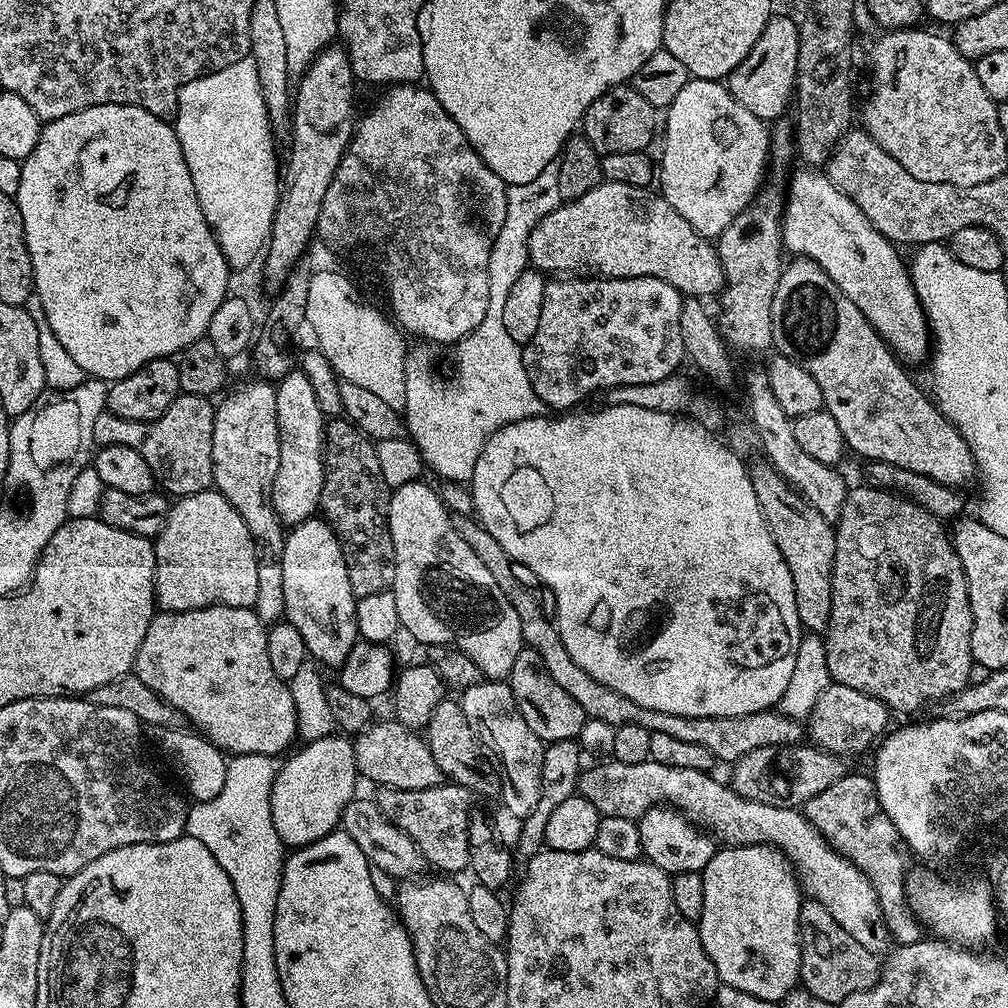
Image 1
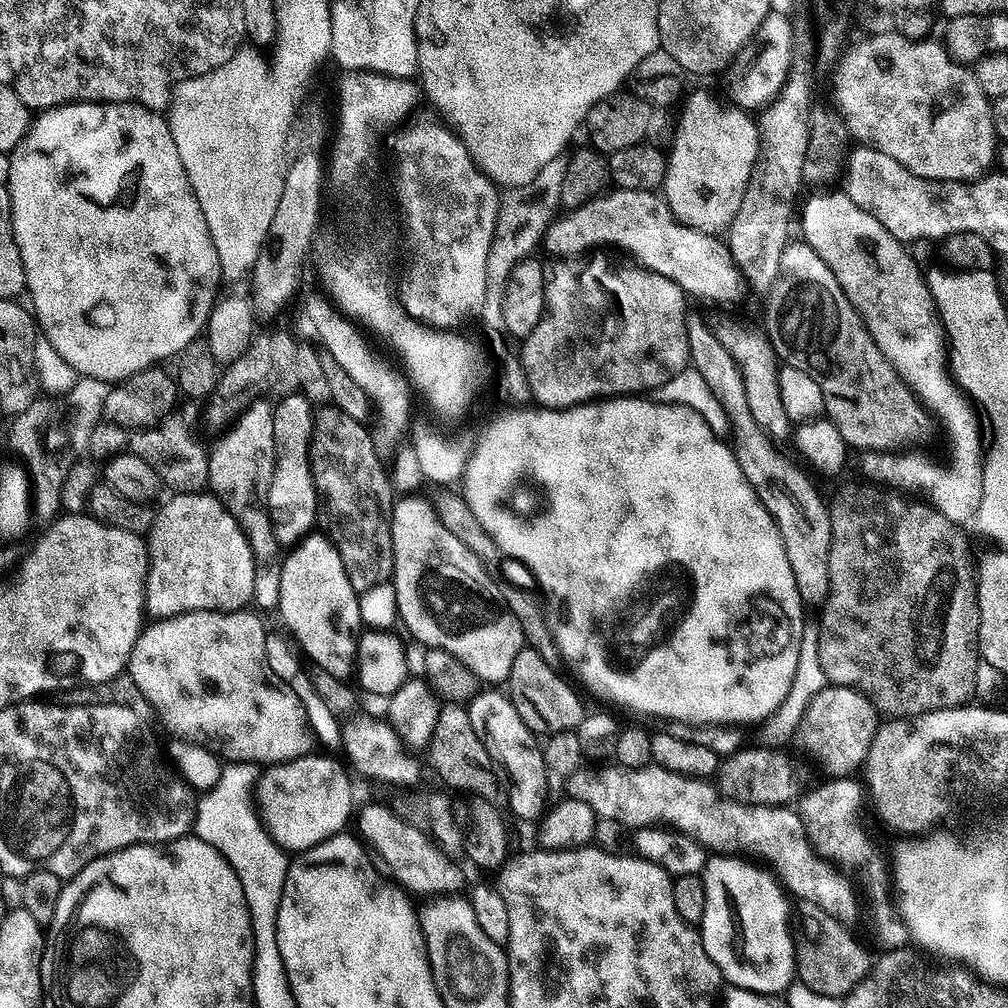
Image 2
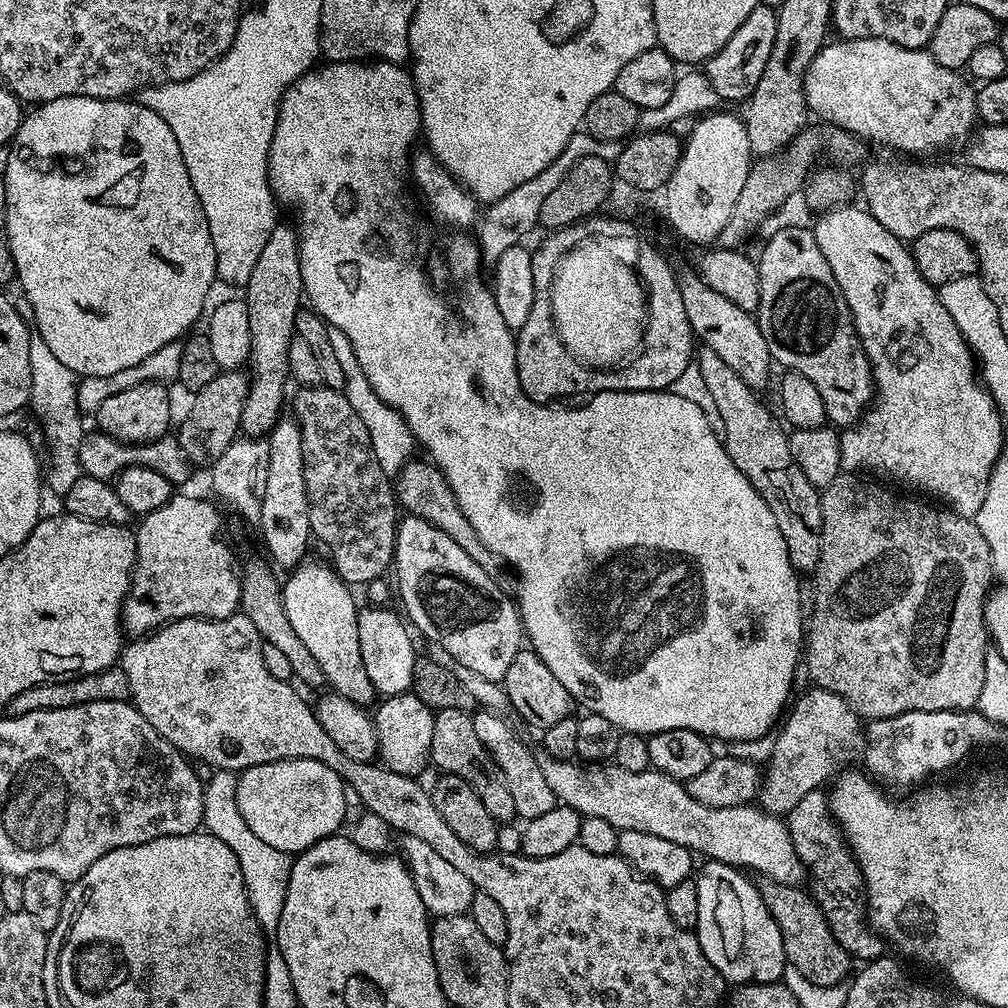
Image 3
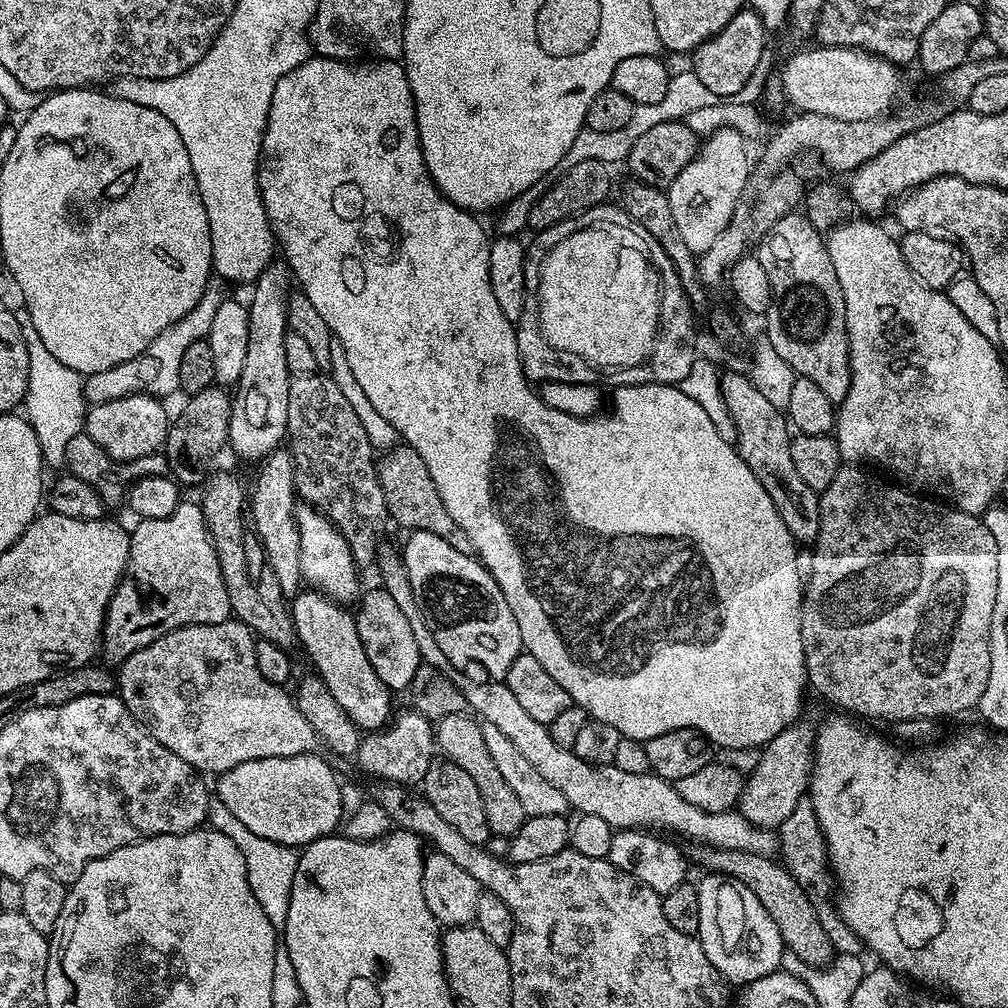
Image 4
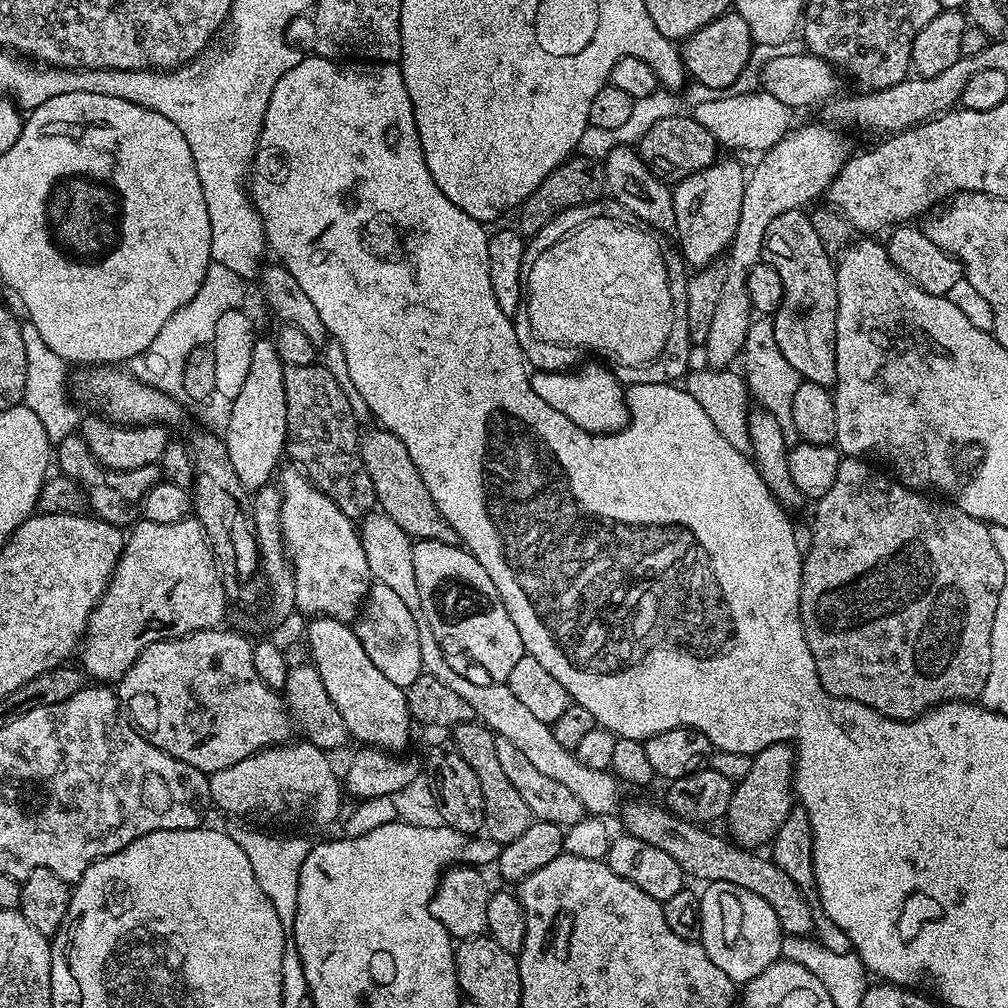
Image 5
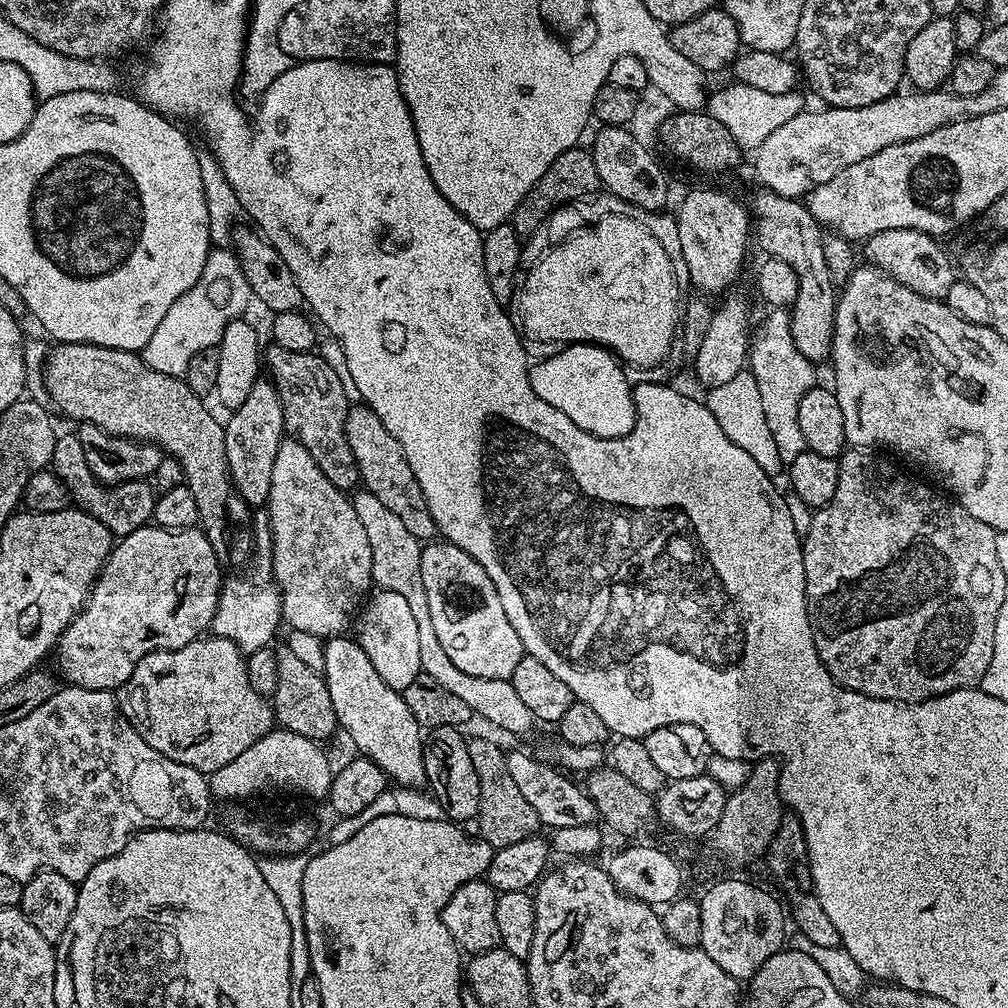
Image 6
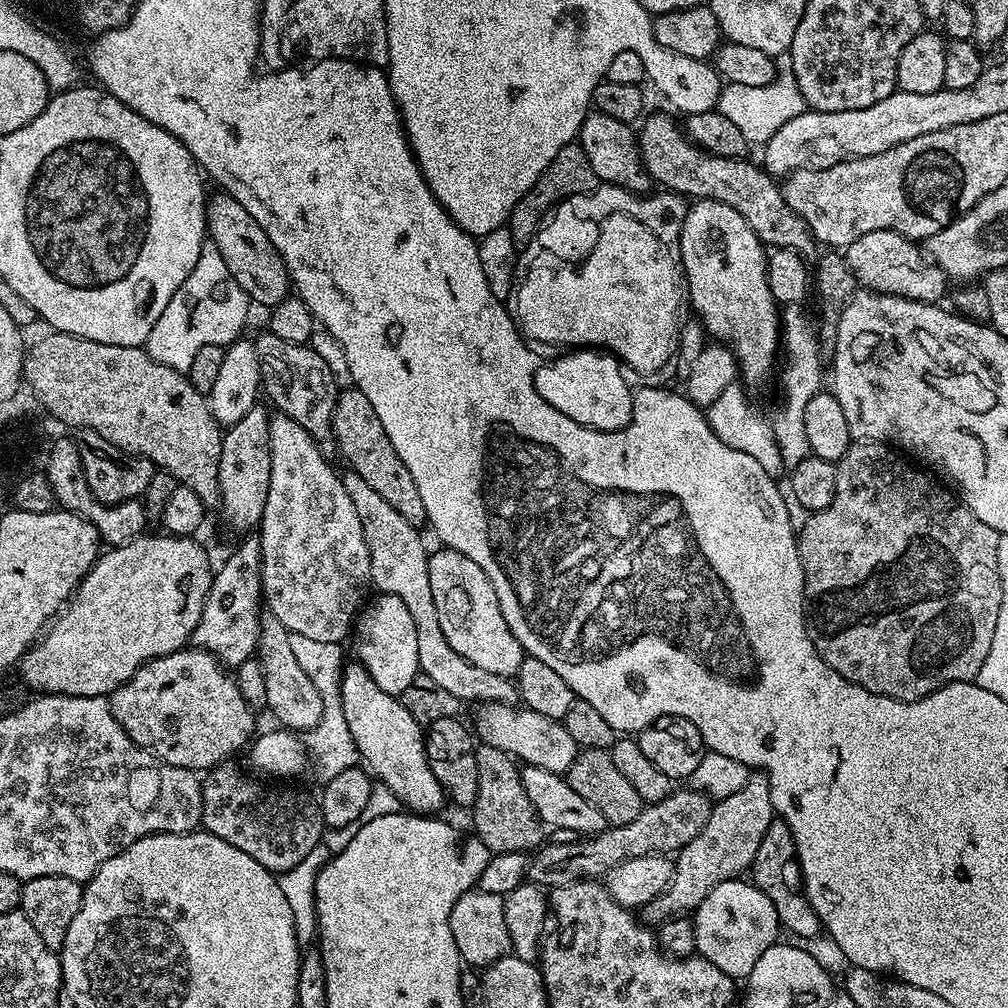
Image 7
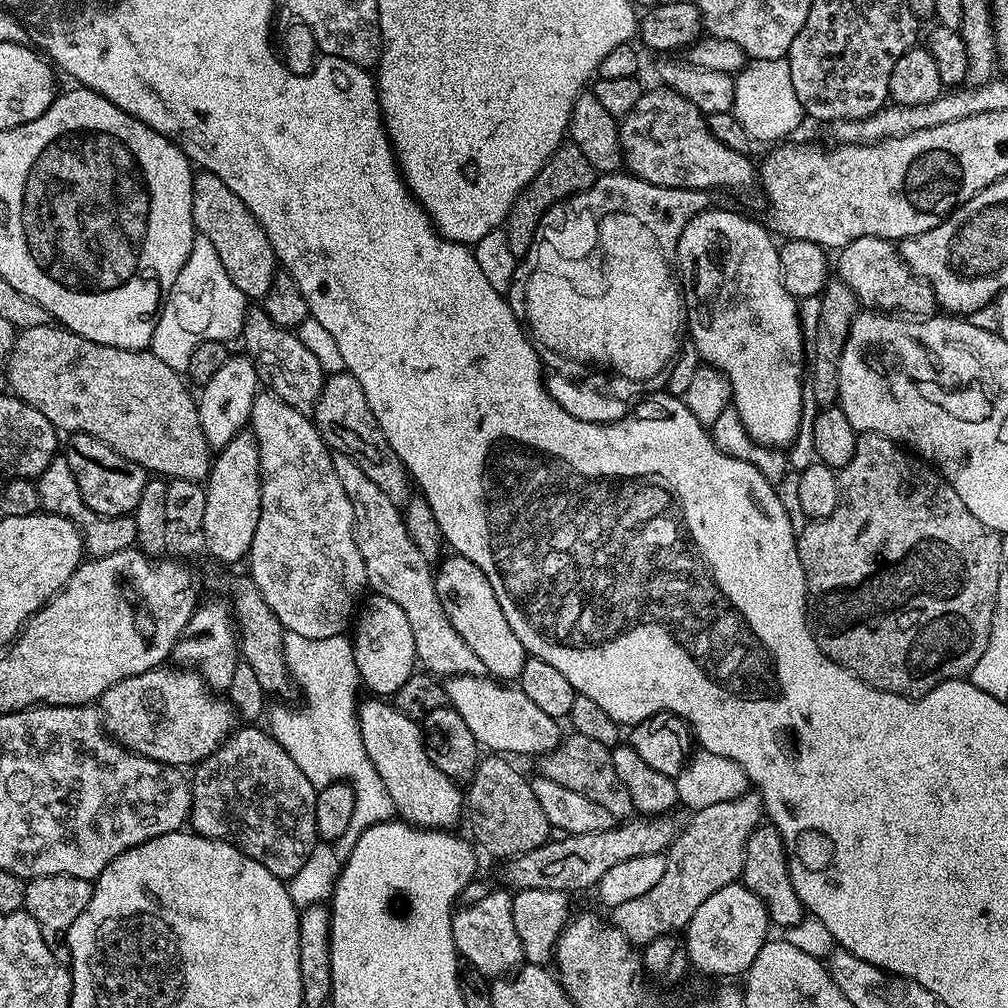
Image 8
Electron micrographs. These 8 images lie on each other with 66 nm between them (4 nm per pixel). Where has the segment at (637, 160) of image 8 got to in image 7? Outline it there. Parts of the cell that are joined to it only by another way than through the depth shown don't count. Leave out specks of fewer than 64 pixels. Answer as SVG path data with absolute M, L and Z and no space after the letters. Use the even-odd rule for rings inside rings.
M656 112L638 128L640 161L644 163L644 171L652 175L653 181L661 189L678 196L691 198L693 201L717 200L738 210L738 214L742 214L742 218L750 222L750 230L754 230L754 234L758 234L758 238L766 246L773 249L789 248L808 254L814 247L812 232L803 218L790 210L781 185L767 171L759 167L756 169L751 164L751 159L722 158L702 151L689 140L687 131L681 125L680 128L676 125L677 117L672 116Z

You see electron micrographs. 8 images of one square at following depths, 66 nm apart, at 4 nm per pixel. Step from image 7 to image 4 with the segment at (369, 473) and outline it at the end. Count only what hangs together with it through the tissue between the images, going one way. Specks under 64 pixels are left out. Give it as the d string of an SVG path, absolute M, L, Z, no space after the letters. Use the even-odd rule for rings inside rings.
M403 442L397 443L395 448L379 457L376 477L386 498L389 517L395 523L397 520L404 530L438 534L438 538L450 542L454 550L467 556L476 556L474 542L470 542L466 530L462 530L462 526L458 526L458 522L454 522L453 516L446 511L442 494L438 494L438 486L434 486L434 478L430 478L430 470L426 470L426 462L422 462L422 454L418 454L418 450Z

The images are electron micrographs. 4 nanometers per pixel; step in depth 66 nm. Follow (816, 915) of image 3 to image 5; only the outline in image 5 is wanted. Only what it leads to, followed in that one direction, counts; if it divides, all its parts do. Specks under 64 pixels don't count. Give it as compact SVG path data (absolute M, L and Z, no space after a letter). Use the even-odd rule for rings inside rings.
M632 800L619 809L618 817L624 823L623 831L634 838L642 838L642 842L650 842L650 846L658 846L658 850L666 850L678 866L682 866L685 877L704 880L708 884L714 882L730 882L734 886L742 886L742 890L750 890L758 894L774 910L780 923L781 933L790 936L807 936L814 928L814 908L808 905L809 897L794 886L794 881L779 868L767 855L751 848L742 848L731 839L723 840L720 836L708 832L707 827L683 820L671 812L651 804L648 800Z

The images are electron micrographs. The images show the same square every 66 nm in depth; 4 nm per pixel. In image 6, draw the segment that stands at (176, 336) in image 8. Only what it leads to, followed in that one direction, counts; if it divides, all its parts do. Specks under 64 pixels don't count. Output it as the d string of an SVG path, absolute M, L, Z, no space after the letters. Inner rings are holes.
M222 246L213 247L208 251L198 282L170 306L140 355L151 369L182 378L194 354L198 354L198 350L217 347L226 326L244 314L249 302L252 302L249 283L235 253Z

